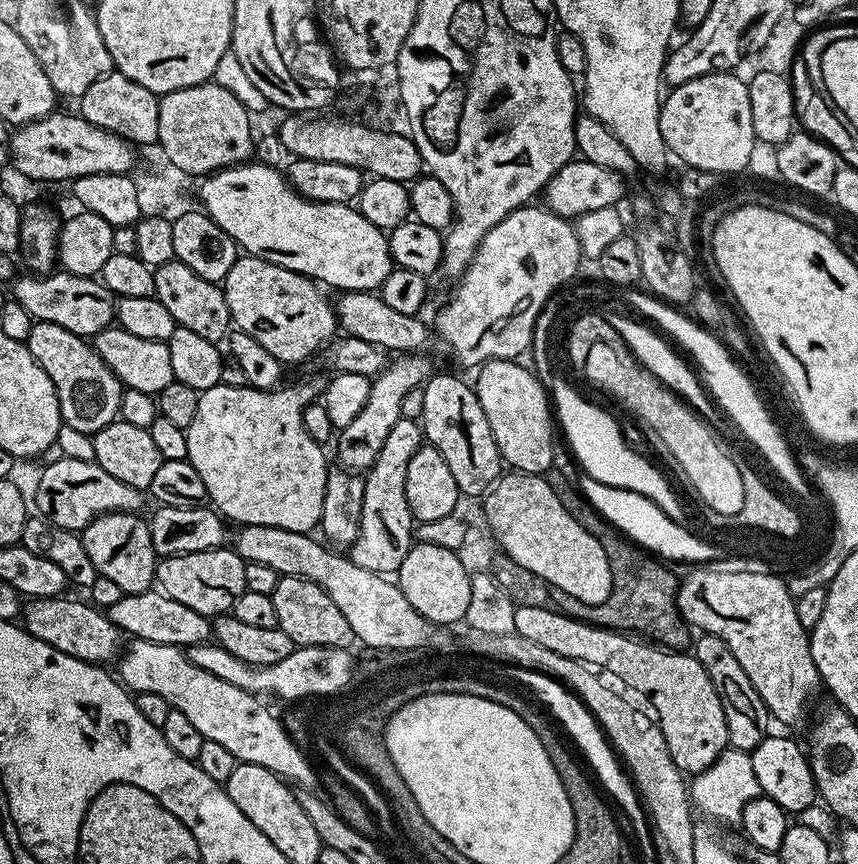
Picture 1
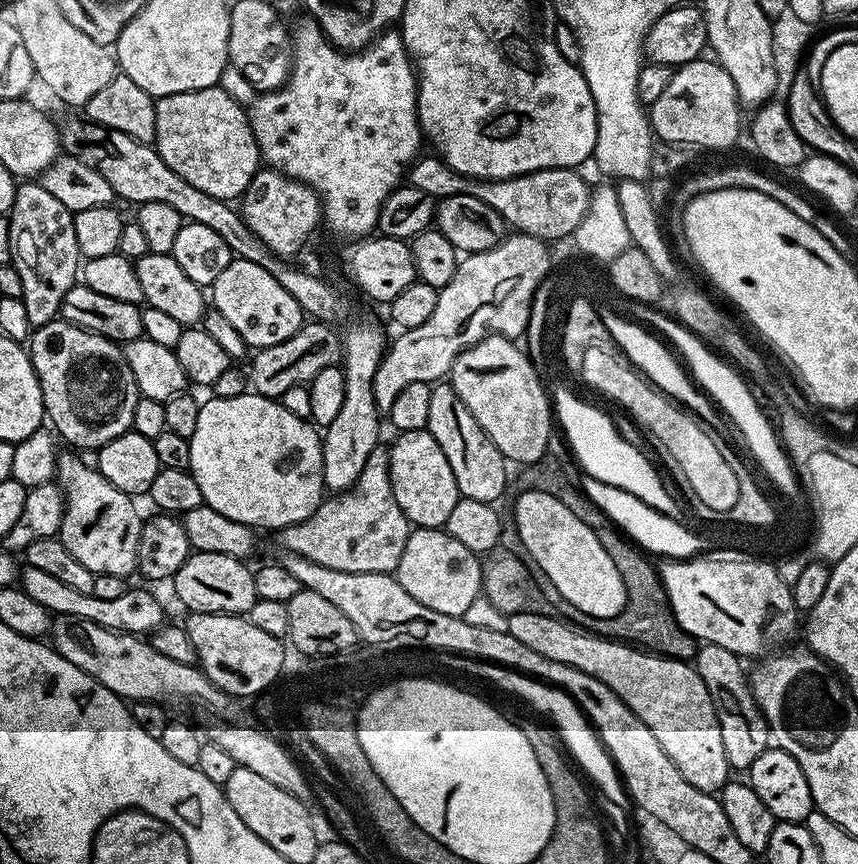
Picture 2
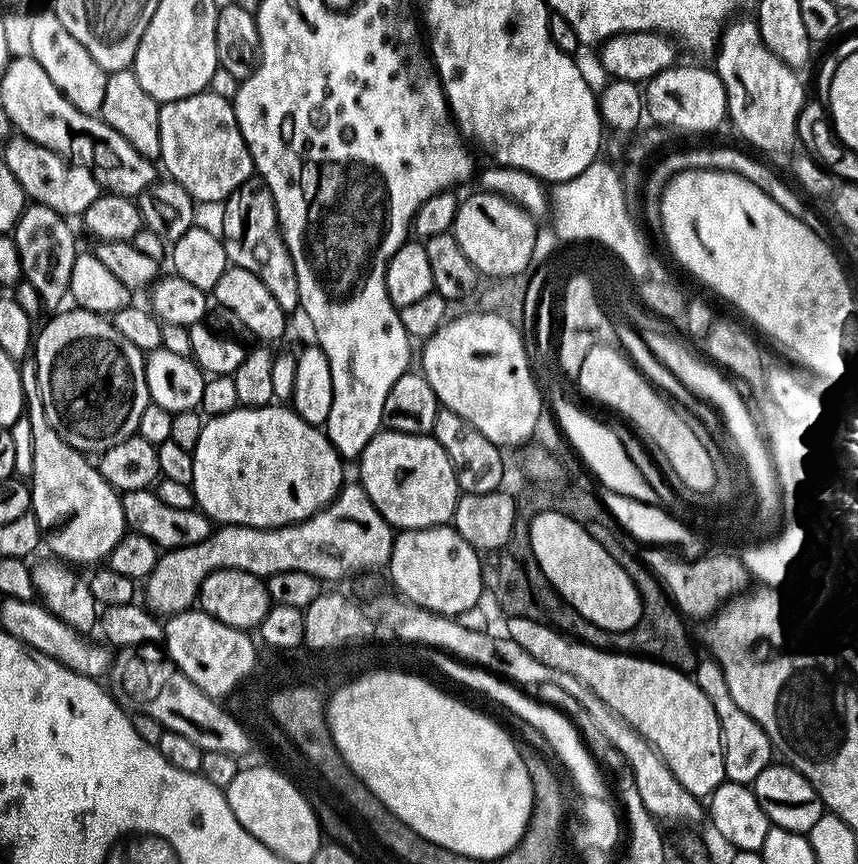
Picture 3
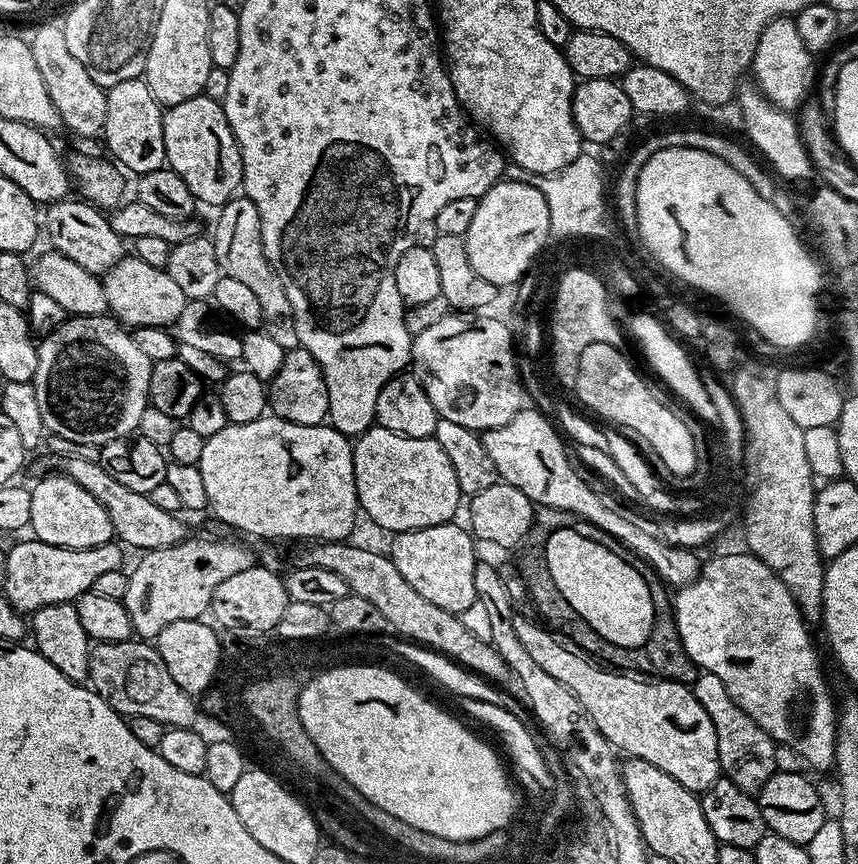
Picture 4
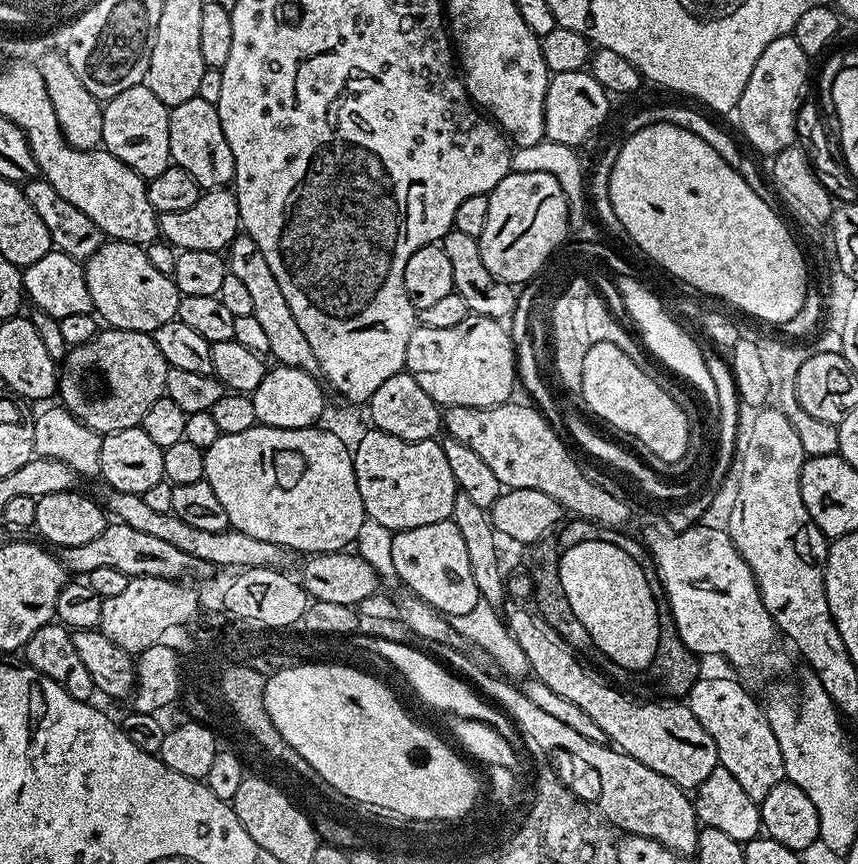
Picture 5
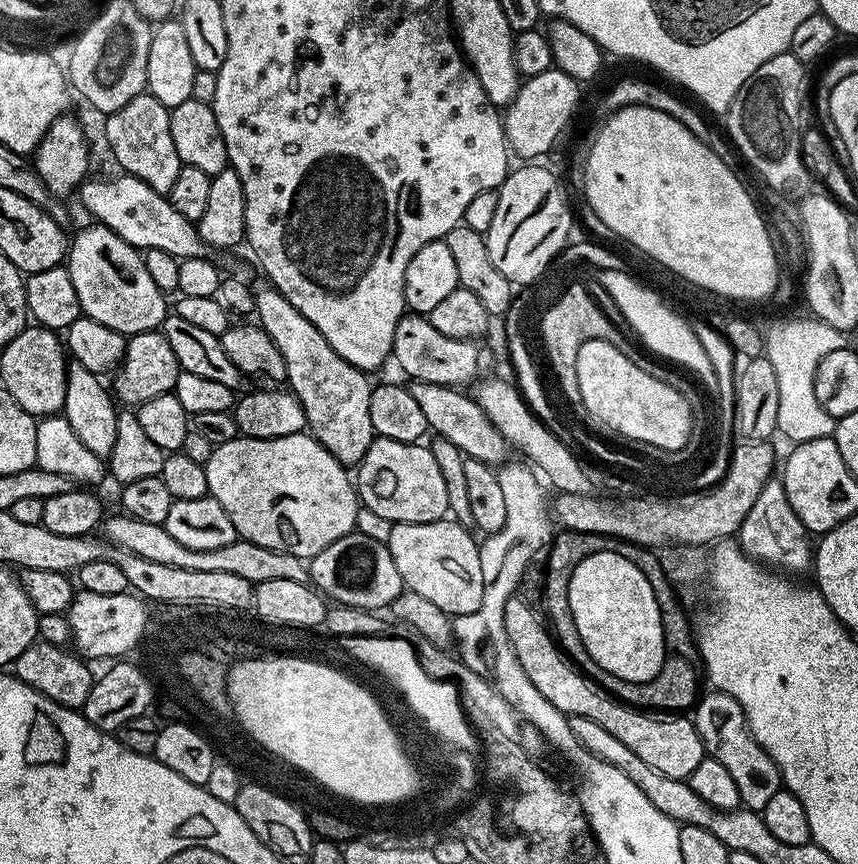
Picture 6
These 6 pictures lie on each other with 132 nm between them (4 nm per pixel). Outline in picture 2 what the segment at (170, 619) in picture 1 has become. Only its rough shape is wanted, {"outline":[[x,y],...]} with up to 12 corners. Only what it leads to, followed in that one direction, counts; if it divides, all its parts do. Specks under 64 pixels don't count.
{"outline":[[24,566],[18,584],[53,617],[74,616],[112,632],[151,634],[164,608],[129,587],[94,598]]}

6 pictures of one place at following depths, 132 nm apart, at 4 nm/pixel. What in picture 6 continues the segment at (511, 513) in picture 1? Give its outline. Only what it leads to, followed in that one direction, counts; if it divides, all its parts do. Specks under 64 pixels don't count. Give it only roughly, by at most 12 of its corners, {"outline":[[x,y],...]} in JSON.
{"outline":[[590,554],[569,602],[590,658],[627,684],[666,659],[654,588]]}

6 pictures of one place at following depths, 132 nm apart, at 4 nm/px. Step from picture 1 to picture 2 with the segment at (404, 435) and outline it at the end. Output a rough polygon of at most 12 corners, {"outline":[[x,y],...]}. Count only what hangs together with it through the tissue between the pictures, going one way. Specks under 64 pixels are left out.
{"outline":[[388,448],[358,482],[279,529],[285,553],[350,574],[395,573],[410,525]]}

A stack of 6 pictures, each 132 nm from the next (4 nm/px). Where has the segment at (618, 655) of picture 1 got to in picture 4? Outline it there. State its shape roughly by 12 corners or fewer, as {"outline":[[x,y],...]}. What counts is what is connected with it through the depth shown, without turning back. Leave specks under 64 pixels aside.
{"outline":[[543,623],[514,634],[613,748],[697,794],[721,779],[689,685],[599,668]]}

